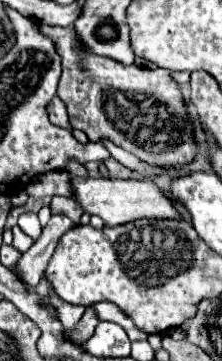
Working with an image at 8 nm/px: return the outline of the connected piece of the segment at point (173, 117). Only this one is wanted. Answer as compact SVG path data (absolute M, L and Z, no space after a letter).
M38 27L54 41L62 59L58 97L68 107L74 129L82 129L90 141L106 137L148 165L184 165L192 161L196 153L192 125L170 71L144 69L134 63L122 65L116 59L86 51L80 37L74 35L74 27Z

